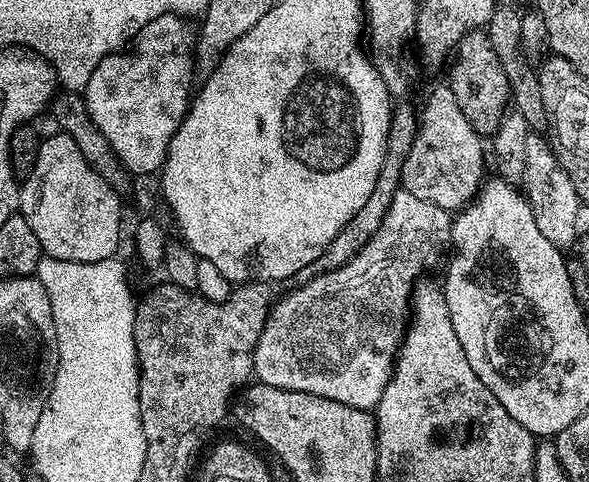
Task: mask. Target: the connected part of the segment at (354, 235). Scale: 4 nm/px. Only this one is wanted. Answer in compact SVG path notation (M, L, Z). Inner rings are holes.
M406 105L400 106L399 109L397 106L390 119L390 137L386 140L386 158L378 172L376 187L372 187L372 195L368 195L364 207L360 207L360 211L356 211L356 215L352 215L352 219L348 219L348 223L344 223L340 235L336 235L336 239L332 239L330 246L316 260L308 263L308 267L304 267L295 275L292 279L295 286L303 285L304 282L311 281L313 277L320 277L328 271L336 271L340 267L344 267L344 263L353 259L364 247L364 243L368 243L368 239L376 233L376 227L380 227L380 223L384 221L384 215L392 203L392 195L396 195L396 191L402 188L402 168L404 159L410 150L410 144L414 141L415 128L415 110L410 110Z

